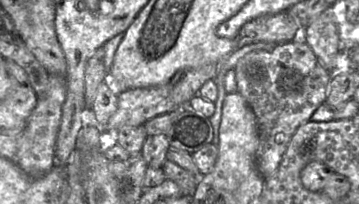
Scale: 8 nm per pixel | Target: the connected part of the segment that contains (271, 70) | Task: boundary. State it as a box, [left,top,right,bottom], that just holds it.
[235,43,331,179]

